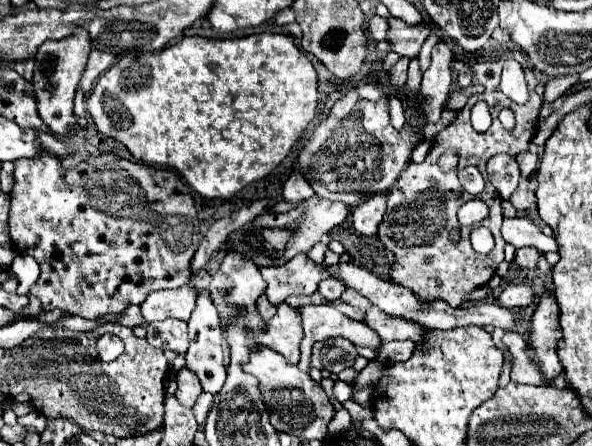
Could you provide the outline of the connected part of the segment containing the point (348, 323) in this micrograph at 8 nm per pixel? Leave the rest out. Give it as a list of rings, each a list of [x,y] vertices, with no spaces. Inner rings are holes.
[[[306,304],[306,306],[300,306],[298,312],[302,316],[304,340],[300,350],[302,360],[297,366],[303,372],[309,372],[310,350],[312,350],[312,344],[318,340],[344,336],[360,346],[368,346],[372,350],[380,348],[378,336],[374,336],[374,332],[370,332],[366,324],[350,320],[334,304]]]

